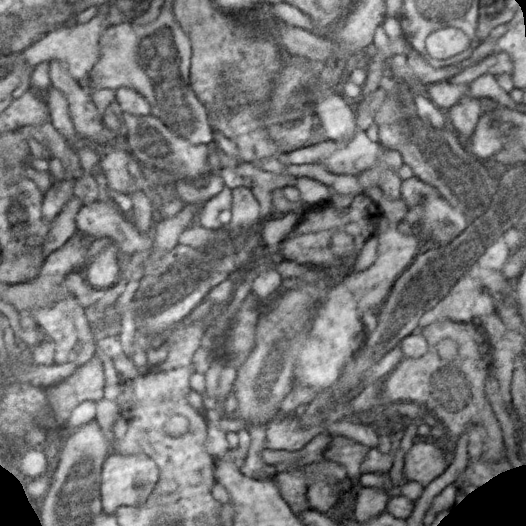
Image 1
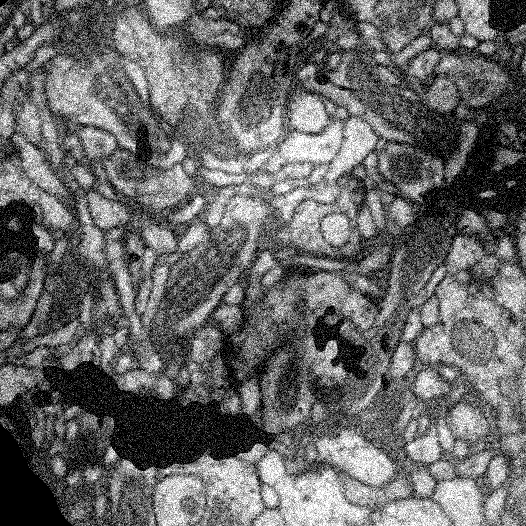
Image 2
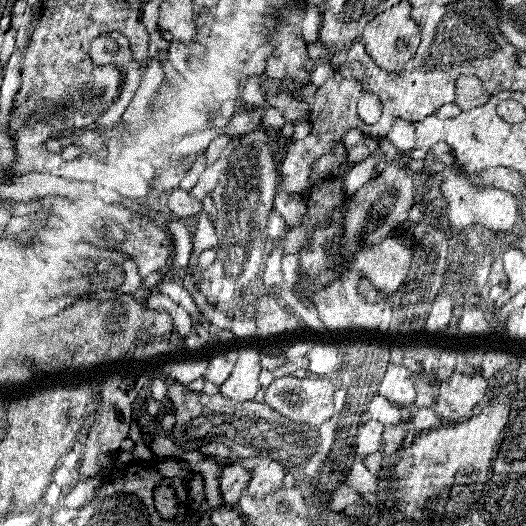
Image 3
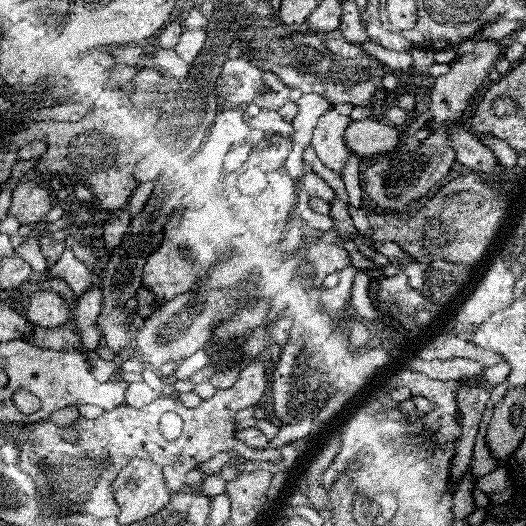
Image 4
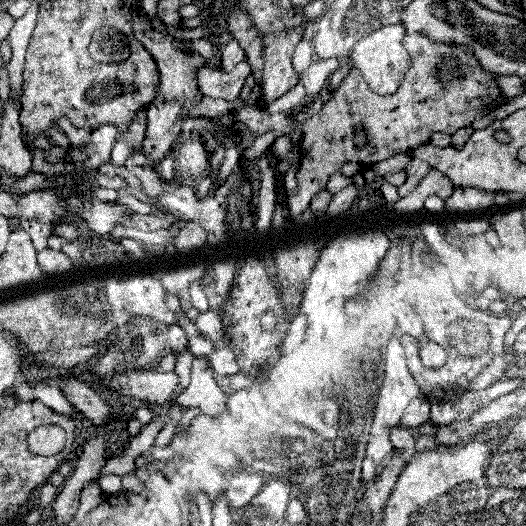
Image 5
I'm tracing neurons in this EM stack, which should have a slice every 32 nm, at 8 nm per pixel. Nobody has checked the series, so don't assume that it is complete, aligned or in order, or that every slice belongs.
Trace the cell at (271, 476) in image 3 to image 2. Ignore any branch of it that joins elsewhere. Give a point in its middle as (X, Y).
(441, 96)

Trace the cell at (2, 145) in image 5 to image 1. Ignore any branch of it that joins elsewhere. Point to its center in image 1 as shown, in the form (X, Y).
(28, 109)

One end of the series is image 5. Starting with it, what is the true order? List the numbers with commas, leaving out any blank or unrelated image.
5, 1, 4, 3, 2

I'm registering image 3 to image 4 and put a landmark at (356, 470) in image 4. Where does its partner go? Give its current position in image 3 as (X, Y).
(129, 84)

